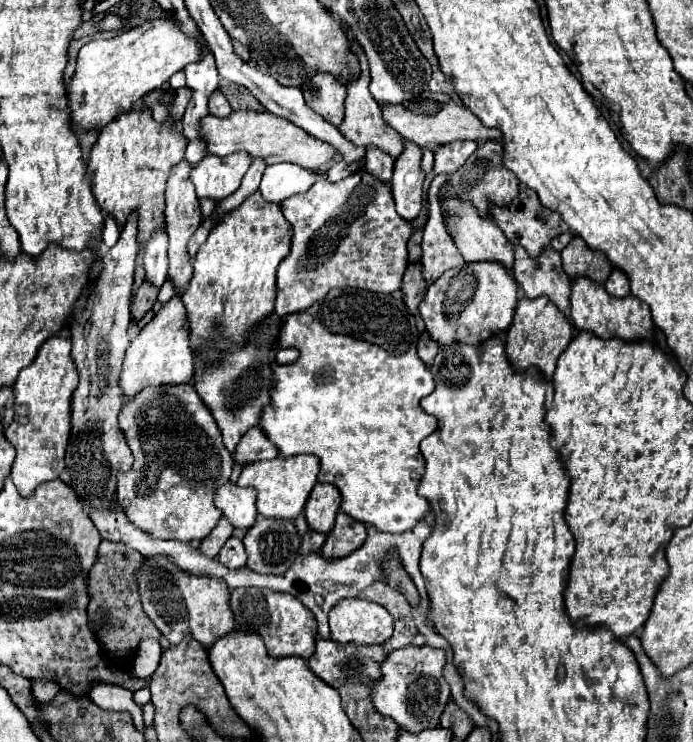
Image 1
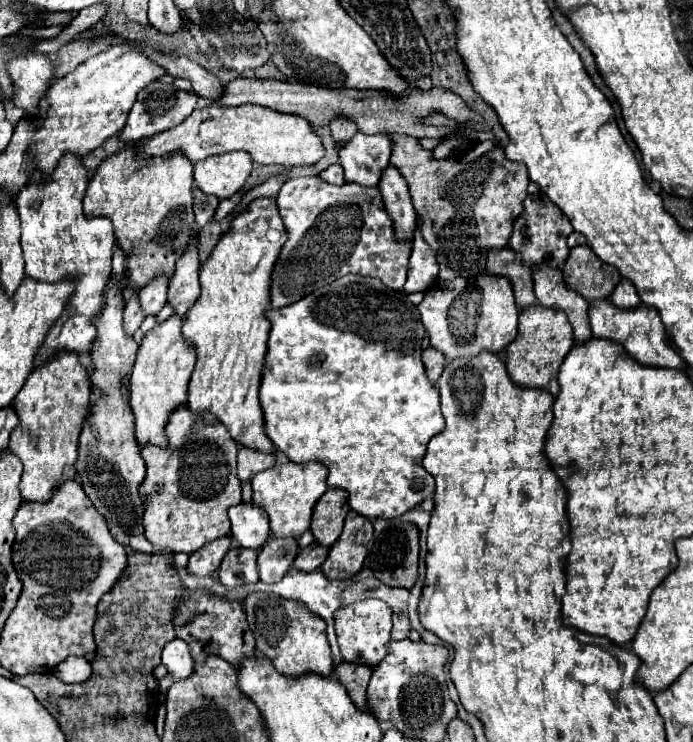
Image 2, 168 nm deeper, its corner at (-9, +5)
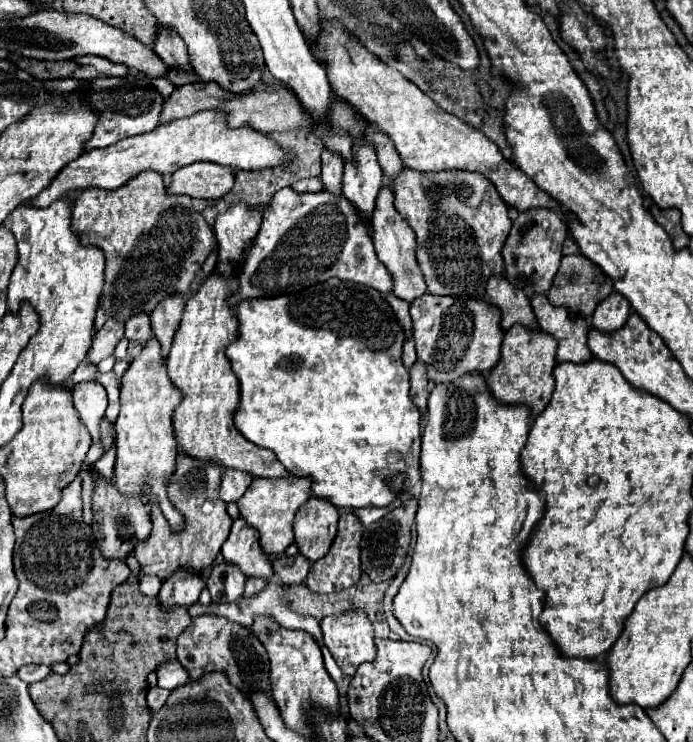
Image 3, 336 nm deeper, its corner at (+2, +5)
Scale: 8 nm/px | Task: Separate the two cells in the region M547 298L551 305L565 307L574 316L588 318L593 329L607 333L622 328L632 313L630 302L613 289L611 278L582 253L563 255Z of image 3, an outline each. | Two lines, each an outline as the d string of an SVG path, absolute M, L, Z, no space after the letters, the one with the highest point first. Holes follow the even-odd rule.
M577 253L563 255L558 273L548 289L547 298L551 305L565 307L574 316L589 319L600 302L608 298L613 291L611 278L582 253Z
M614 290L608 298L597 306L596 311L589 318L590 325L593 329L612 333L613 330L619 330L624 326L630 313L632 311L628 299Z

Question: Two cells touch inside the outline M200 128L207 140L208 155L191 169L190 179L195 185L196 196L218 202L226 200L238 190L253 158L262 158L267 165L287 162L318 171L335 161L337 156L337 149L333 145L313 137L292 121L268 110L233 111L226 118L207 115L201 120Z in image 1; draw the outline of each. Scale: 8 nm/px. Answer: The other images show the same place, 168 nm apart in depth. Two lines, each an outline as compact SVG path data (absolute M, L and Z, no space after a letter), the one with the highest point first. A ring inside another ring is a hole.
M241 110L233 111L226 118L207 115L201 120L201 131L207 140L208 154L224 157L236 152L245 152L252 158L262 158L267 165L275 163L295 163L305 169L318 171L326 164L331 164L337 156L337 149L327 143L306 133L304 129L292 123L285 117L263 112Z
M245 152L220 157L208 154L190 171L196 196L218 202L233 195L241 185L253 158Z

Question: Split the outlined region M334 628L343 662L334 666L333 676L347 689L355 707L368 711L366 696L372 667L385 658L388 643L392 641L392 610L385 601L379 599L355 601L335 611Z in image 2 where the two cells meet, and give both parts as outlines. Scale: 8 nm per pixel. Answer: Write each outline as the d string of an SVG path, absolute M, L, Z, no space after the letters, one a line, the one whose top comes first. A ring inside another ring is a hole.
M366 599L339 607L334 613L334 628L343 661L375 667L386 656L392 631L392 610L379 599Z
M341 662L334 666L333 676L341 681L343 687L347 689L351 701L360 710L368 711L367 687L368 680L372 673L372 667L363 663Z

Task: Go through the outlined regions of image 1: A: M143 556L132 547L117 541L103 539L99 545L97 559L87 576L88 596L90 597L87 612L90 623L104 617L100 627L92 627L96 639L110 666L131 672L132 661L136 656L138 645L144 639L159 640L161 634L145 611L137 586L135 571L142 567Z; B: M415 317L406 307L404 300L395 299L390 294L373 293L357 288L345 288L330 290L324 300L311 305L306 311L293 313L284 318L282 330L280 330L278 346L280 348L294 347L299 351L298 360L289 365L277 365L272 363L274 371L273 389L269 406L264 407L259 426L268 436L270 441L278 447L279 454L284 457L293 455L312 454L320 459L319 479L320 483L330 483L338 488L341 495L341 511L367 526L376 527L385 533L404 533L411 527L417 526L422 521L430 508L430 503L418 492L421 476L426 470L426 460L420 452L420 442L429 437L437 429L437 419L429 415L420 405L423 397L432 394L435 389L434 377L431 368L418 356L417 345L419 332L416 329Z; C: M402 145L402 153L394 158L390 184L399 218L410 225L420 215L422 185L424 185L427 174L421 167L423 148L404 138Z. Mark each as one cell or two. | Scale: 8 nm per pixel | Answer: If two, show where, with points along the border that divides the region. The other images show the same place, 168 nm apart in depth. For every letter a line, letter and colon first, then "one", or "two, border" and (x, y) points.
A: one
B: one
C: one

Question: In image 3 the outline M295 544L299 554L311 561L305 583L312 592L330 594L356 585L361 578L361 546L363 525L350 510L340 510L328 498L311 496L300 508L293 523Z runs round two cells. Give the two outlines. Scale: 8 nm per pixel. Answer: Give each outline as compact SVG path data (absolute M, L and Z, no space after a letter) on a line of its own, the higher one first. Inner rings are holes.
M311 496L294 517L295 544L299 554L311 563L328 553L337 533L340 510L328 498Z
M342 510L337 525L337 533L328 553L324 557L311 563L311 569L305 583L312 592L330 594L340 592L345 588L356 585L361 578L361 546L363 525L360 519L350 510Z

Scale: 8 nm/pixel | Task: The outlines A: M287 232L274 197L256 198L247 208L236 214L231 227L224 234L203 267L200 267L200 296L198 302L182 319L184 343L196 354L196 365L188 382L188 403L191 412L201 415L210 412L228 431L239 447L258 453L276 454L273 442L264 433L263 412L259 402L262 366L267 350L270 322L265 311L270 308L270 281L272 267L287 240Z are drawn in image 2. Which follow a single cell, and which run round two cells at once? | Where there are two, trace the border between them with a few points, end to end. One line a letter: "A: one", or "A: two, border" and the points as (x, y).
A: one

